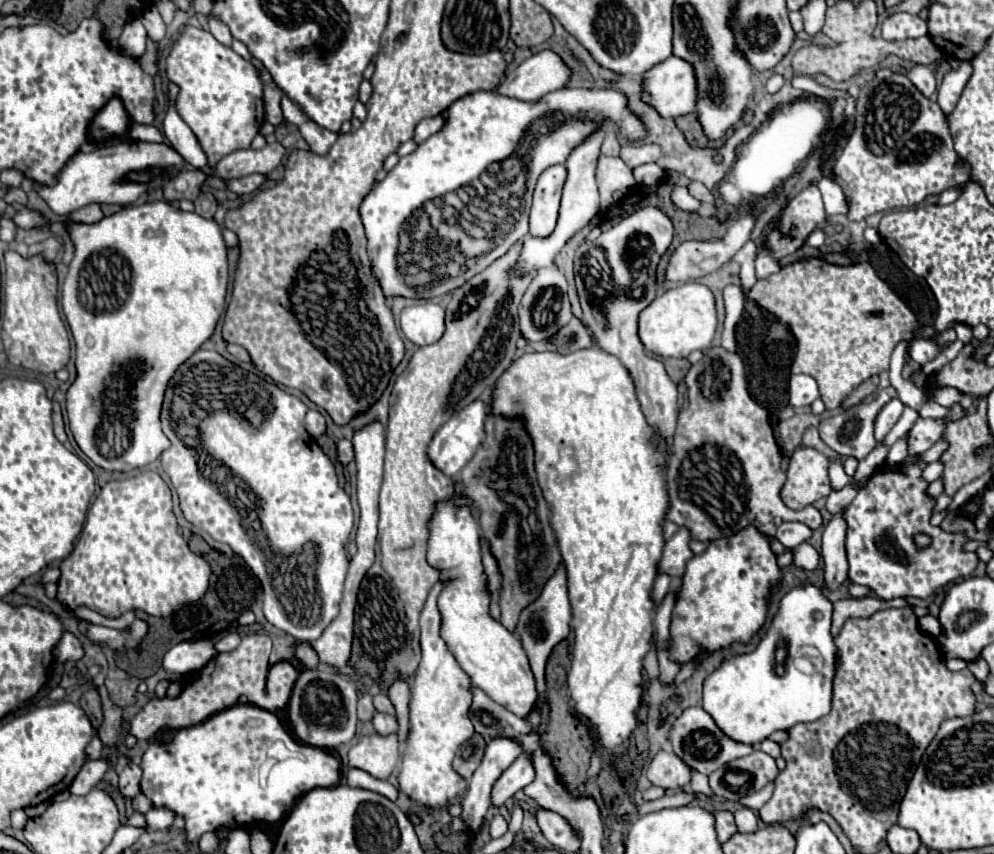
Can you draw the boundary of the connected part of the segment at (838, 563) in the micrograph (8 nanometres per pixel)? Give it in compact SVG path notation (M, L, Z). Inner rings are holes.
M843 511L835 513L831 521L823 527L823 561L825 561L825 581L829 589L837 589L847 581L847 557L845 557L845 533L847 525Z

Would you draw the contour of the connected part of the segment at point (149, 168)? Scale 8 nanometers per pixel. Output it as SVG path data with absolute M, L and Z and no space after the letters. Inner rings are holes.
M119 141L109 147L99 147L91 153L75 153L57 173L55 185L33 183L33 191L51 207L55 215L69 215L91 203L129 205L147 189L163 185L185 167L183 157L165 143L147 141Z

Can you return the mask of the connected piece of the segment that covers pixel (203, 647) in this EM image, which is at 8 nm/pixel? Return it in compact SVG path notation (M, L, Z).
M181 641L173 645L163 657L163 669L169 675L185 675L201 669L217 655L213 641Z

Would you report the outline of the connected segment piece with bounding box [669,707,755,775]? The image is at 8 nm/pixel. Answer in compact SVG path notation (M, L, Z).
M691 707L685 709L679 719L675 719L669 737L671 737L671 745L673 745L673 751L677 753L677 757L683 763L687 763L691 769L695 769L699 773L705 773L705 775L717 771L719 767L731 763L733 759L739 759L739 757L749 755L755 749L755 745L733 741L731 737L727 737L715 725L713 717L707 717L707 713L703 709L691 709Z

